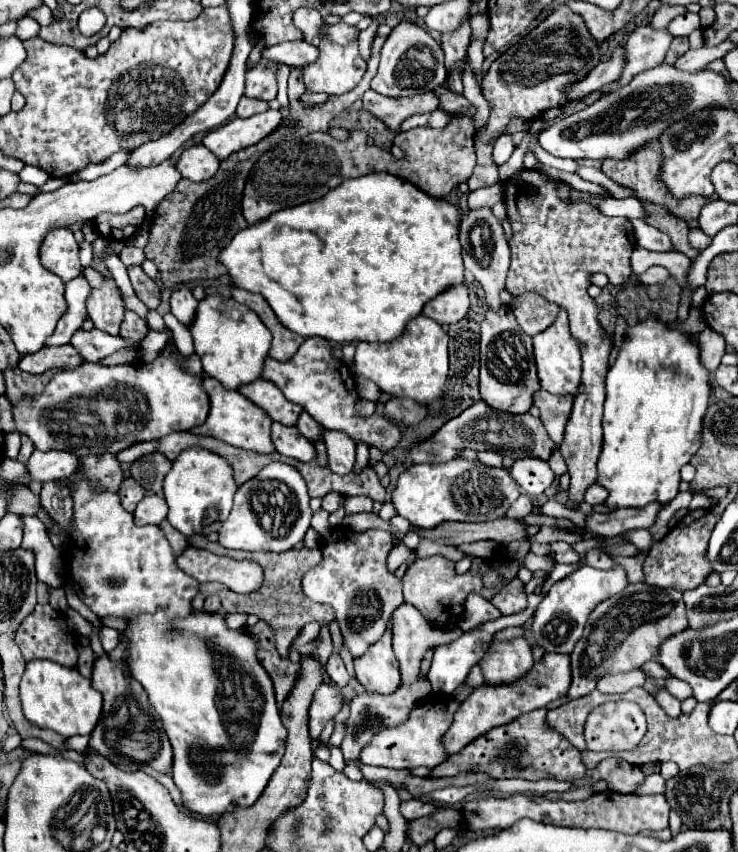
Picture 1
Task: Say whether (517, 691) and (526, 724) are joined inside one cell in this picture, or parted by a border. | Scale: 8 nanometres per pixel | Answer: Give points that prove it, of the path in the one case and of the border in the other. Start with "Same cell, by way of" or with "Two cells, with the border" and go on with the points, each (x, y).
Two cells, with the border (487, 731), (511, 723), (517, 717), (535, 711), (535, 709), (549, 708)

